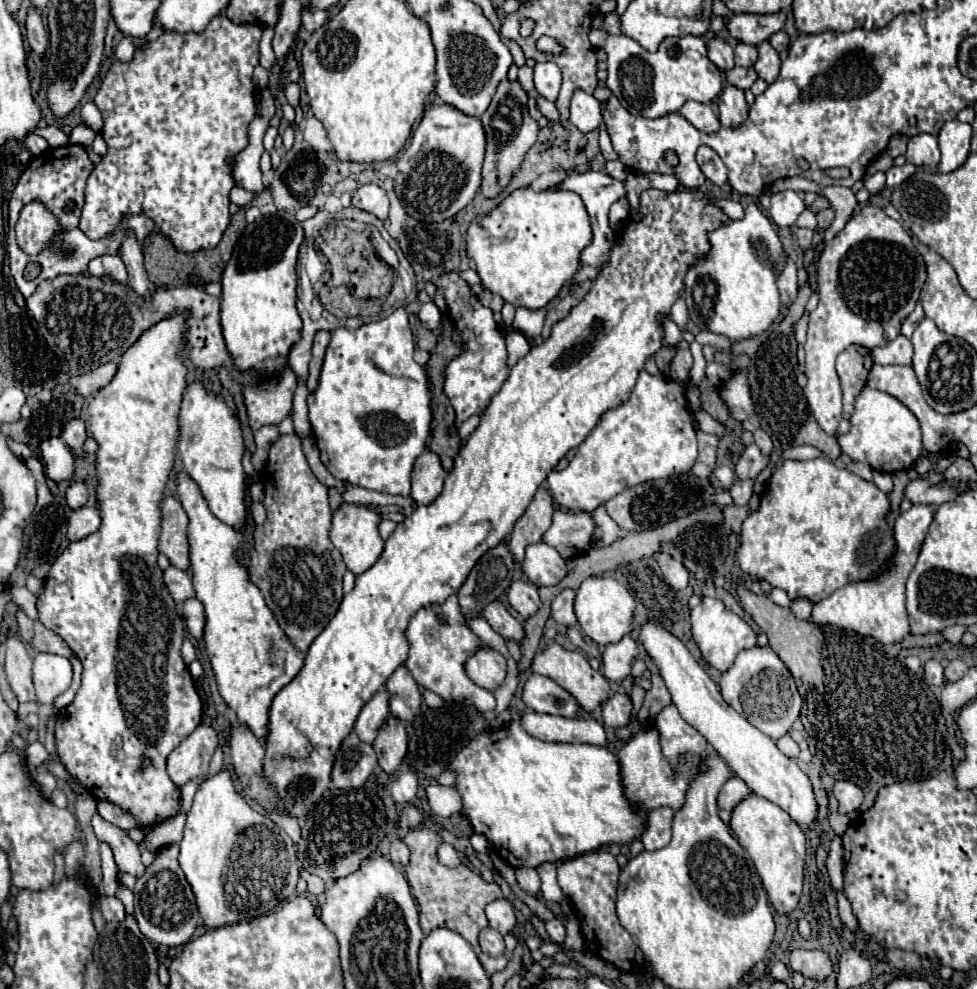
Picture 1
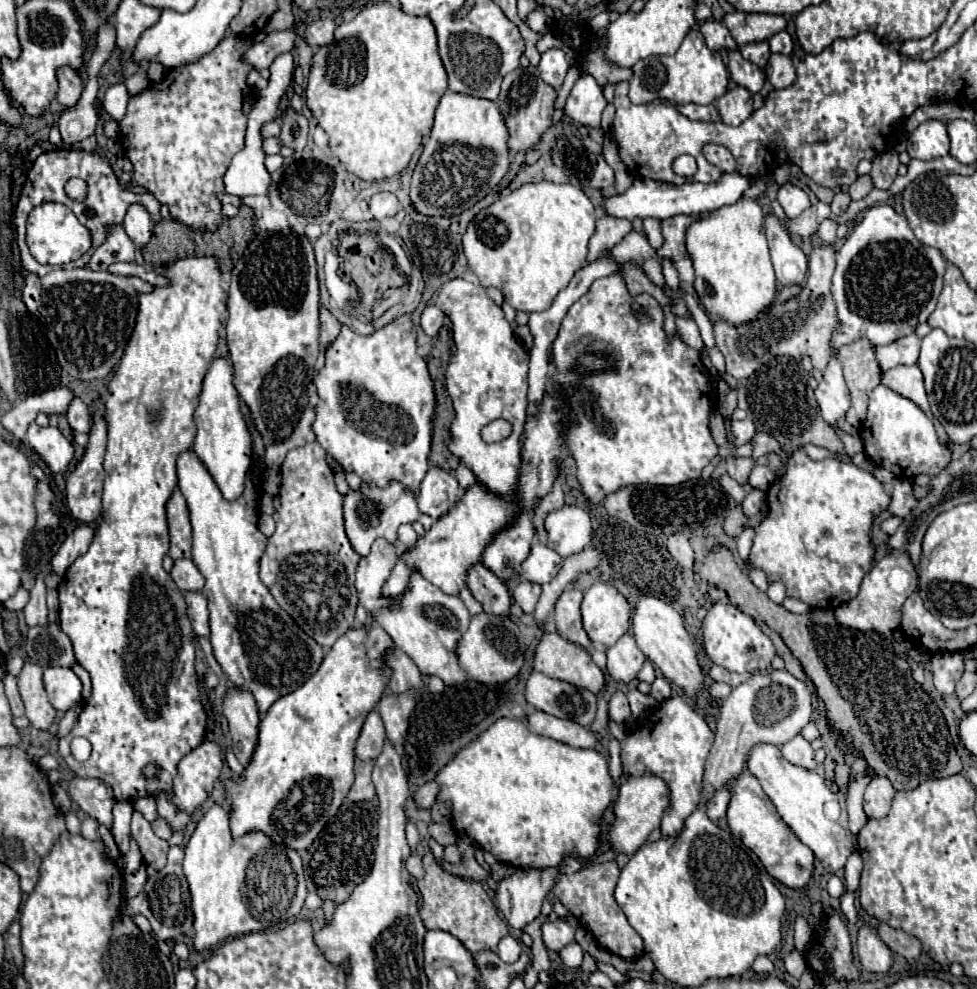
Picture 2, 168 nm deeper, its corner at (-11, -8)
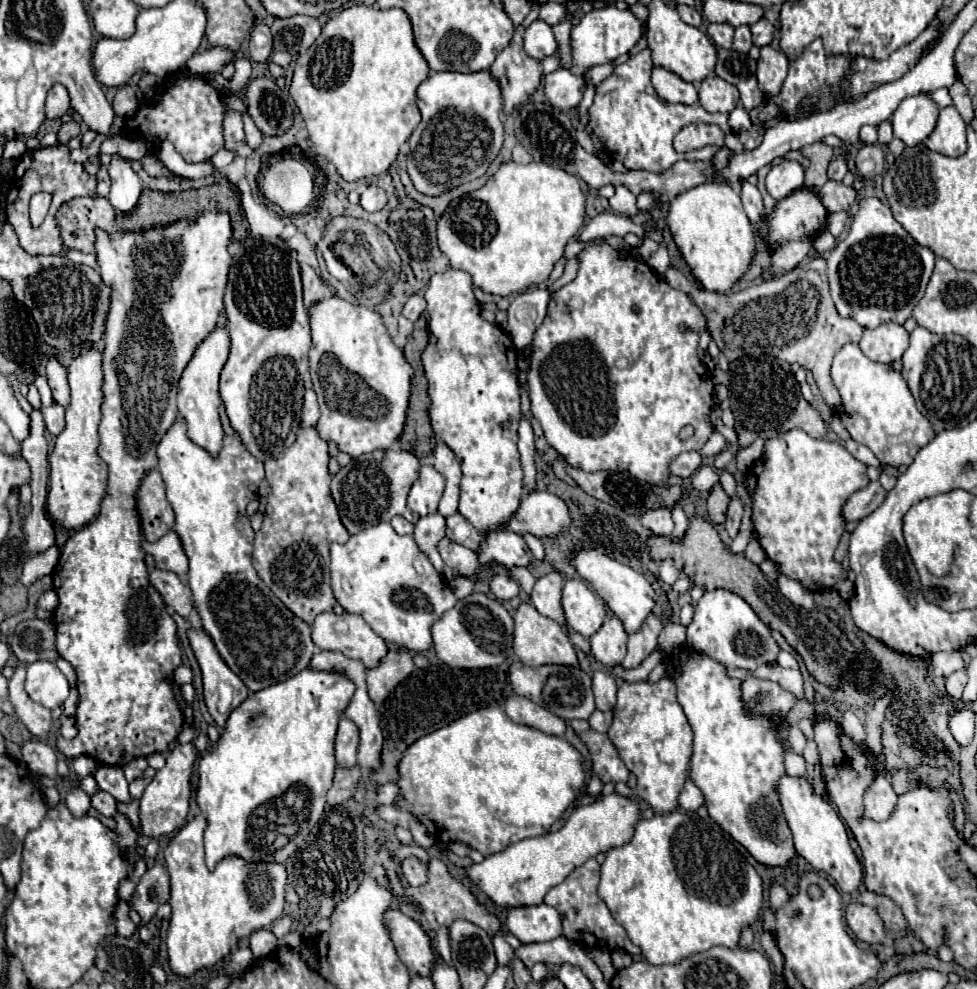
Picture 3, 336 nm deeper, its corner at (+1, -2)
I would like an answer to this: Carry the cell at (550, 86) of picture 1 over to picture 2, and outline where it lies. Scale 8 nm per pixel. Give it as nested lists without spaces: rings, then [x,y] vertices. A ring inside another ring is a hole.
[[[560,48],[546,50],[542,54],[542,58],[540,58],[540,64],[538,64],[538,70],[540,70],[542,80],[548,82],[550,86],[554,86],[556,90],[560,90],[568,68],[570,68],[570,64],[566,60],[566,54]]]

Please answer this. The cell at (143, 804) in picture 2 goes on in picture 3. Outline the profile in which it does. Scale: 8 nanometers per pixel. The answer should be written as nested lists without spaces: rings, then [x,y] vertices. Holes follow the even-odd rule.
[[[148,768],[148,770],[146,770],[146,774],[144,774],[144,778],[134,780],[134,782],[130,784],[130,796],[132,796],[132,798],[136,798],[136,800],[140,800],[142,792],[144,792],[144,788],[148,786],[148,782],[150,782],[150,778],[152,778],[152,776],[154,776],[154,770],[152,770],[152,768]]]

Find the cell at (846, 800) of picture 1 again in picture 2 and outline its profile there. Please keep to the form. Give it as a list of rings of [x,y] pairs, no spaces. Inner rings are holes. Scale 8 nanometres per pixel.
[[[874,778],[864,792],[864,812],[868,818],[884,818],[894,800],[894,786],[888,778]]]

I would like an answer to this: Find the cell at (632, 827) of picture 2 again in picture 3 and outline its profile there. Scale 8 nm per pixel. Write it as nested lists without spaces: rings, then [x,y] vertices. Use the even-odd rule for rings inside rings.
[[[612,792],[594,804],[578,806],[558,832],[520,840],[508,846],[504,852],[486,856],[480,864],[472,864],[466,868],[466,874],[482,892],[492,898],[494,904],[502,908],[540,904],[546,892],[560,884],[576,866],[584,864],[588,858],[594,858],[598,852],[628,844],[628,840],[632,840],[632,828],[636,828],[638,820],[638,800]]]

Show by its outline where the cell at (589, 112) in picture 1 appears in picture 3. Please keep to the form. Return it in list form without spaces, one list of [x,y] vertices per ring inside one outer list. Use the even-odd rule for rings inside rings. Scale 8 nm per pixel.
[[[560,68],[544,76],[544,92],[550,104],[560,110],[578,108],[584,96],[584,78],[572,74],[566,68]]]

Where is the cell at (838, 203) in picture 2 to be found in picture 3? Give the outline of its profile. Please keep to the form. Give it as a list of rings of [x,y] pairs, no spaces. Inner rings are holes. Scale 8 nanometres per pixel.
[[[838,158],[838,160],[834,160],[834,162],[828,166],[828,180],[842,182],[842,178],[846,176],[846,172],[848,172],[846,160],[844,160],[844,158]]]

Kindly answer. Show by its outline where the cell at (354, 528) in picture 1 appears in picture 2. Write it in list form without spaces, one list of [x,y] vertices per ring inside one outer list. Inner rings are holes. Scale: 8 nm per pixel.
[[[390,480],[386,488],[362,482],[362,486],[358,490],[350,490],[344,496],[346,534],[348,534],[354,550],[360,556],[368,554],[368,550],[376,538],[388,538],[388,542],[396,542],[398,526],[404,522],[416,522],[418,518],[420,518],[420,510],[416,506],[416,496],[398,480]]]

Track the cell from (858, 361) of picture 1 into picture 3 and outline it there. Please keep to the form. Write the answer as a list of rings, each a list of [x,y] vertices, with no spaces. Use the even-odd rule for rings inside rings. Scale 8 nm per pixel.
[[[810,258],[806,264],[796,266],[780,280],[758,282],[728,296],[696,288],[692,280],[688,280],[672,266],[666,272],[666,282],[672,288],[684,292],[702,310],[706,318],[706,328],[718,344],[720,352],[728,358],[728,362],[744,354],[770,354],[780,360],[786,360],[788,364],[798,362],[814,374],[824,402],[832,410],[840,408],[840,392],[836,392],[836,386],[832,384],[830,376],[832,356],[836,356],[836,352],[844,348],[844,344],[858,342],[862,336],[862,326],[850,318],[838,316],[828,290],[824,258]]]

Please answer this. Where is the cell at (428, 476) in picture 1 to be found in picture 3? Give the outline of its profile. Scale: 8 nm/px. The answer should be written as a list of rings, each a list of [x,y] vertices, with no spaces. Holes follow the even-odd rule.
[[[422,464],[420,474],[408,494],[408,508],[418,516],[434,514],[442,498],[444,486],[446,486],[446,480],[440,472],[434,470],[434,466]]]

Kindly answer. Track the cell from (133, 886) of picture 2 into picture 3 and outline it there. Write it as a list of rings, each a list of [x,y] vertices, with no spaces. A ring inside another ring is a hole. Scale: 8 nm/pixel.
[[[177,743],[174,750],[166,758],[166,766],[156,772],[152,782],[146,786],[142,798],[140,798],[140,828],[146,838],[170,834],[176,828],[182,828],[188,816],[190,808],[190,796],[192,796],[192,770],[196,762],[196,748],[193,743]]]

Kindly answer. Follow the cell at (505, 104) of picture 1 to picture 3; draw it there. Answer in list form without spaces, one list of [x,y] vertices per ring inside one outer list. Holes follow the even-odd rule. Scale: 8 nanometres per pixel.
[[[518,26],[508,48],[500,52],[496,56],[496,62],[490,66],[490,74],[498,80],[502,90],[506,116],[510,116],[520,104],[524,104],[538,90],[542,80],[540,64],[524,52],[522,32],[524,28]]]

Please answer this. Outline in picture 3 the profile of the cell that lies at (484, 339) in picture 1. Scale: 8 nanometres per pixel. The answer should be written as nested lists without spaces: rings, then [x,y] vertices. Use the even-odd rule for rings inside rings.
[[[448,270],[444,274],[434,274],[424,292],[424,298],[428,302],[428,330],[434,338],[438,338],[430,342],[422,354],[424,372],[428,378],[428,394],[432,398],[432,428],[434,434],[456,454],[462,466],[464,476],[460,482],[458,512],[480,532],[480,536],[486,536],[488,532],[504,530],[504,524],[512,520],[524,494],[524,474],[516,450],[516,428],[520,416],[520,386],[516,374],[518,354],[510,336],[504,334],[496,324],[490,324],[482,318],[468,272]],[[502,422],[508,422],[508,428],[500,428]]]

